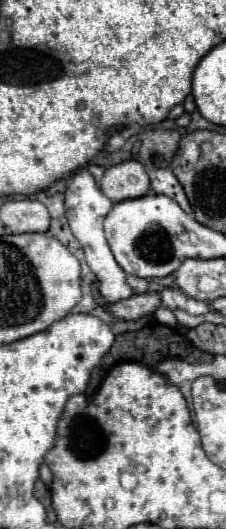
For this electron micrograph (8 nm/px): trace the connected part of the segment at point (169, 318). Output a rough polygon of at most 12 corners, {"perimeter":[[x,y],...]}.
{"perimeter":[[159,307],[155,317],[159,323],[177,329],[175,313]]}

